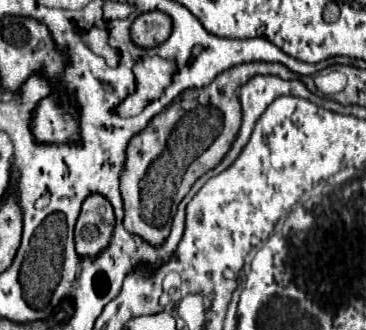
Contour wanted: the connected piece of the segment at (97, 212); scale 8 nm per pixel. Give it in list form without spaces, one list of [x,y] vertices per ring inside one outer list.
[[[89,196],[83,202],[81,216],[75,226],[75,246],[81,258],[97,258],[111,242],[115,216],[111,204],[103,196]]]

